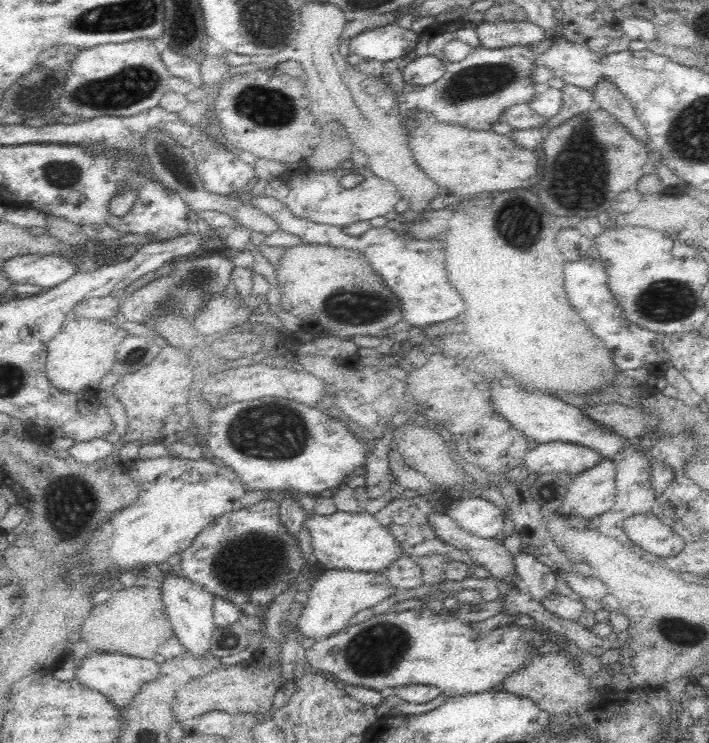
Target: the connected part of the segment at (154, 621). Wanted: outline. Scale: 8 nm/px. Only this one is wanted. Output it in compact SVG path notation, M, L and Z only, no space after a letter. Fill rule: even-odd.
M156 582L148 587L123 588L112 591L112 598L100 606L93 606L81 626L81 640L88 642L92 652L120 652L126 656L150 659L156 656L160 644L174 636L161 589Z

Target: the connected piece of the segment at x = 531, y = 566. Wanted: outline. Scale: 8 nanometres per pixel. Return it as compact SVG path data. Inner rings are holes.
M520 552L513 556L520 584L526 589L531 597L541 602L556 588L556 572L546 566L536 556Z

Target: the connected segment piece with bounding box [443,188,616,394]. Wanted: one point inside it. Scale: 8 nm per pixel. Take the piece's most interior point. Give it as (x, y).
(521, 318)

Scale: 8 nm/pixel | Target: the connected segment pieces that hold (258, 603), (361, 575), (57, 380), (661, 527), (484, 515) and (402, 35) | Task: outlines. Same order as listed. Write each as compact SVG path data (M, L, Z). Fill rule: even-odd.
M260 498L258 504L254 502L244 505L215 518L206 528L202 528L192 545L182 552L182 561L179 564L182 576L202 585L214 596L229 600L247 616L258 617L258 614L266 612L270 604L292 586L294 578L304 572L306 564L298 538L292 536L280 522L280 505L280 501Z
M324 570L307 591L307 604L302 609L301 615L298 616L296 627L309 638L309 642L328 638L346 628L350 618L358 614L358 611L372 608L398 591L398 588L382 572Z
M77 316L64 326L64 330L50 340L46 350L46 377L52 381L52 386L61 391L73 393L86 392L91 388L101 388L102 378L110 372L118 344L129 335L122 326L114 326L108 322L96 322L95 318Z
M652 513L629 516L624 520L623 529L627 542L649 556L674 557L685 546L683 538Z
M482 498L449 500L445 514L451 516L465 531L474 536L491 539L502 531L502 510Z
M386 24L356 34L354 38L350 38L348 48L351 54L358 54L365 60L386 63L412 52L416 48L419 35L398 24Z

